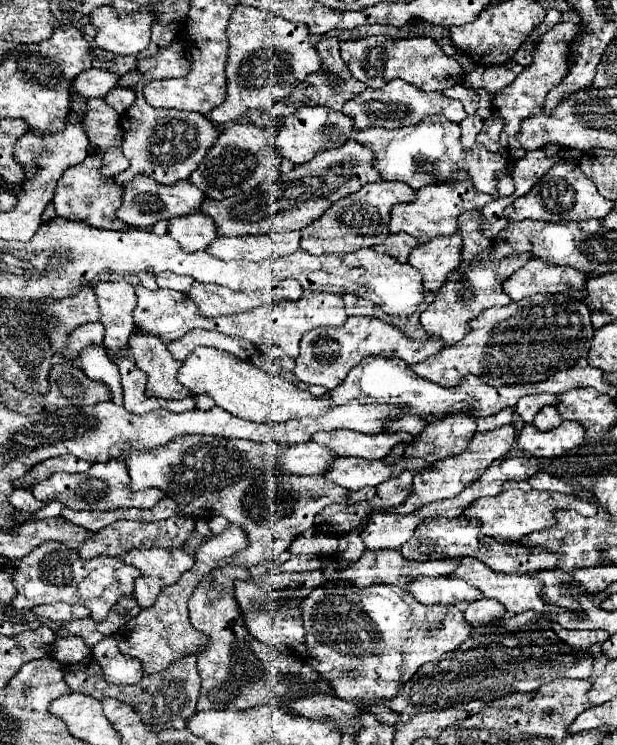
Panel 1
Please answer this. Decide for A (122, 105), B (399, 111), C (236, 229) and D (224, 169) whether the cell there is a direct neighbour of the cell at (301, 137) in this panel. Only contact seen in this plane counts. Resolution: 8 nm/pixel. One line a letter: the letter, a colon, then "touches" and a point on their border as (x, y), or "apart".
A: apart
B: touches (350, 117)
C: touches (324, 150)
D: touches (273, 139)

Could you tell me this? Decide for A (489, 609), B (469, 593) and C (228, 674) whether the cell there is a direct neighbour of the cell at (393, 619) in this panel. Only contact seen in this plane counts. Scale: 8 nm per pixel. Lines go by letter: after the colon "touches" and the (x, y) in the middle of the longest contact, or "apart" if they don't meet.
A: touches (466, 620)
B: touches (429, 604)
C: touches (318, 675)

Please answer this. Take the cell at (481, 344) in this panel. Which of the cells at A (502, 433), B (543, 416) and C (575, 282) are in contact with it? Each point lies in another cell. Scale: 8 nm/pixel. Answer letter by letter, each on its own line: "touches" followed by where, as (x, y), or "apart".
A: apart
B: apart
C: touches (550, 293)

